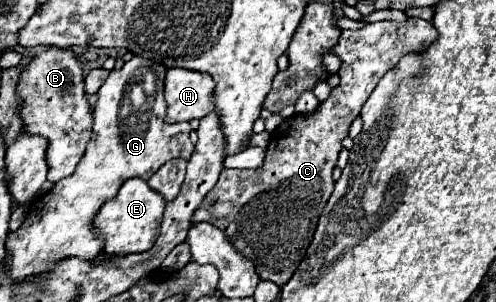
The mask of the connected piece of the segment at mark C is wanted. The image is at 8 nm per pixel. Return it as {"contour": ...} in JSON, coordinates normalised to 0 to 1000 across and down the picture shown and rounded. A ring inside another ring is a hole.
{"contour":[[[839,56],[819,70],[762,70],[730,96],[694,96],[665,175],[690,195],[685,275],[629,374],[573,394],[544,454],[532,546],[520,560],[452,560],[440,606],[411,652],[387,738],[419,732],[448,758],[472,818],[500,851],[524,924],[577,944],[601,891],[629,798],[641,725],[669,646],[669,566],[694,454],[730,348],[802,195],[827,169],[855,169],[883,123],[871,76]]]}

